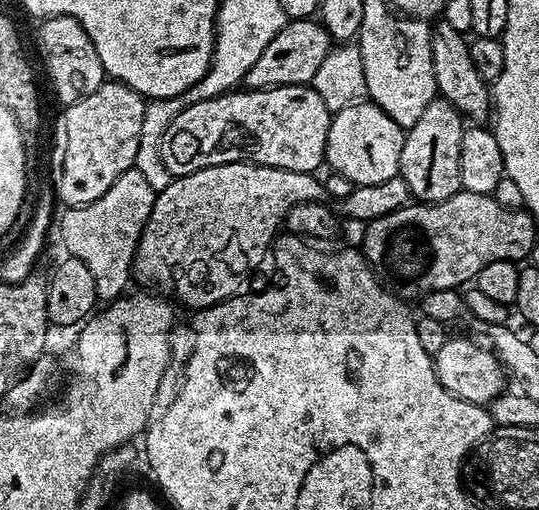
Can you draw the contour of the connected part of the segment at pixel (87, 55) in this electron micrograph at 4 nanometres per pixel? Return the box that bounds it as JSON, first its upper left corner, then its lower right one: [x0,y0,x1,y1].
[39,16,105,106]

